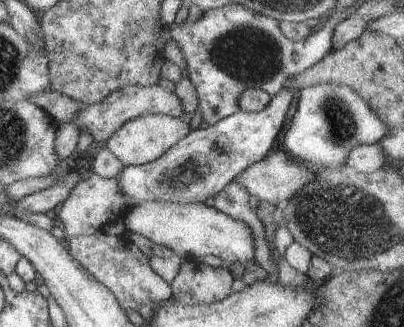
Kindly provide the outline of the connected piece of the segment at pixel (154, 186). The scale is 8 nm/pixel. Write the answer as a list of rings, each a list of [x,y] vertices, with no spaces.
[[[289,85],[271,97],[270,103],[259,112],[238,110],[203,129],[193,129],[157,160],[144,165],[127,165],[116,176],[118,189],[132,205],[146,201],[204,203],[207,198],[221,192],[227,184],[252,164],[263,160],[273,148],[279,132],[283,130],[289,104],[298,88]]]

